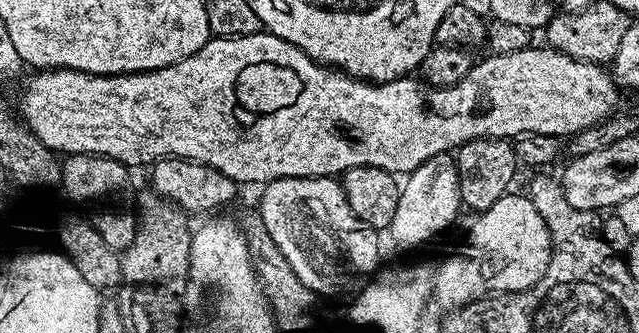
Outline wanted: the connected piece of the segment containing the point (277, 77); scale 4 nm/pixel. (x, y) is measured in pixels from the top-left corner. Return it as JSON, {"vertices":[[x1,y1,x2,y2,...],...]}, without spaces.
{"vertices":[[261,30,254,35,234,35,230,38,212,37,199,51,192,53,192,57,184,57,179,63,173,63,159,71,138,71,135,75,89,75,83,71,69,69,38,69,33,72,34,76,27,81,26,88,23,89,16,107,18,111,19,109,22,110,20,119,26,124,27,129,43,145,55,153,107,155,110,159,116,160,117,163,127,165,133,165,133,163,150,165,167,157,193,159,194,162,202,163,205,167,216,169,221,175,227,175,239,185,245,185,245,183,265,185,273,179,338,177,349,171,351,167,379,167,391,173,399,173,398,171,417,172,429,159,453,152,462,144,473,139,509,140,511,137,532,136,534,134,569,137,576,134,577,131,588,129,599,123,601,119,607,119,610,115,615,114,616,108,619,106,619,104,617,105,619,88,616,86,613,74,603,64,573,59,562,51,555,51,549,45,541,46,531,45,524,48,520,53,508,53,507,55,487,54,486,59,479,58,475,62,474,67,468,73,468,77,464,77,464,81,460,81,451,87,431,87,425,81,419,81,417,78,414,80,414,77,393,79,387,83,371,83,365,79,355,79,354,76,347,75,341,69,314,62,296,45]]}

